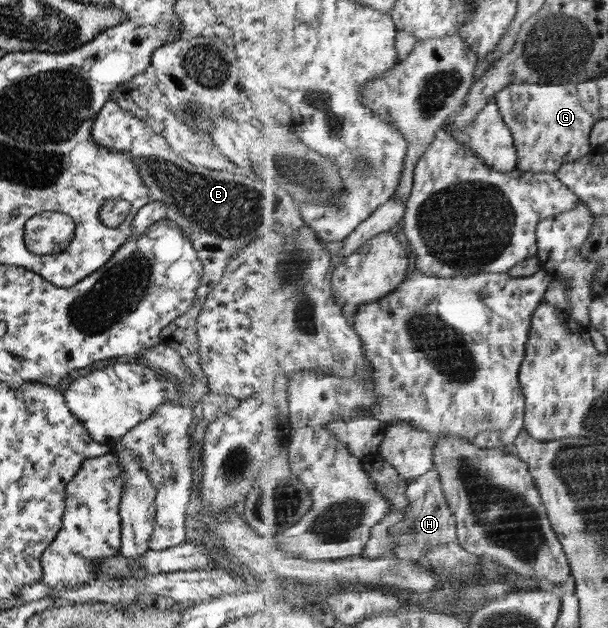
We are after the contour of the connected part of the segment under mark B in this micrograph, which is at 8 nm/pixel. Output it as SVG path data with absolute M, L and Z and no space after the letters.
M107 99L96 112L91 124L90 135L95 144L100 147L125 151L130 154L140 179L147 187L149 201L163 201L163 204L166 204L164 217L175 222L187 235L192 247L196 250L197 258L202 264L202 275L194 296L194 302L188 308L188 311L184 312L184 315L173 320L173 322L169 322L169 325L163 328L161 333L159 333L159 337L157 337L161 344L169 346L179 354L185 366L197 371L195 380L182 385L182 389L186 392L186 403L193 407L194 402L203 401L205 394L209 393L207 380L204 377L200 378L201 376L198 372L199 354L197 354L196 322L199 311L206 302L209 292L221 278L227 261L235 252L246 247L248 242L255 240L257 237L265 236L265 230L273 230L273 236L275 236L275 230L277 230L275 228L275 218L273 218L273 228L265 228L265 218L259 218L259 212L265 212L265 210L273 210L275 212L277 204L295 204L296 202L293 202L294 198L291 194L277 183L275 179L269 178L267 175L258 179L251 176L247 171L239 171L234 174L228 171L209 170L208 168L191 164L184 159L182 154L174 152L173 148L169 146L168 142L160 134L153 132L151 128L145 126L139 118L135 118L130 112L123 110L115 101Z

